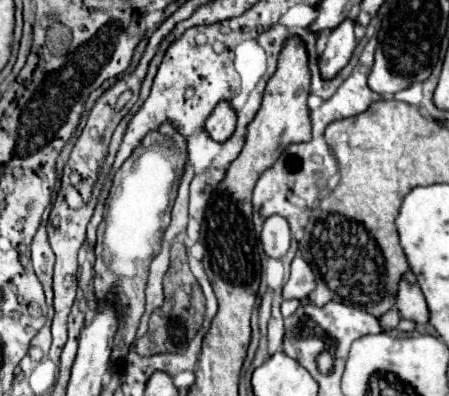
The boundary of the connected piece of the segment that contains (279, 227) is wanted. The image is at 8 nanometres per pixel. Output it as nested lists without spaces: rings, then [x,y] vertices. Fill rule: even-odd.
[[[272,214],[266,218],[264,222],[264,228],[262,228],[262,246],[264,246],[264,252],[272,258],[280,258],[288,252],[288,246],[290,246],[290,226],[288,226],[288,220],[284,216],[278,216],[278,214]]]

